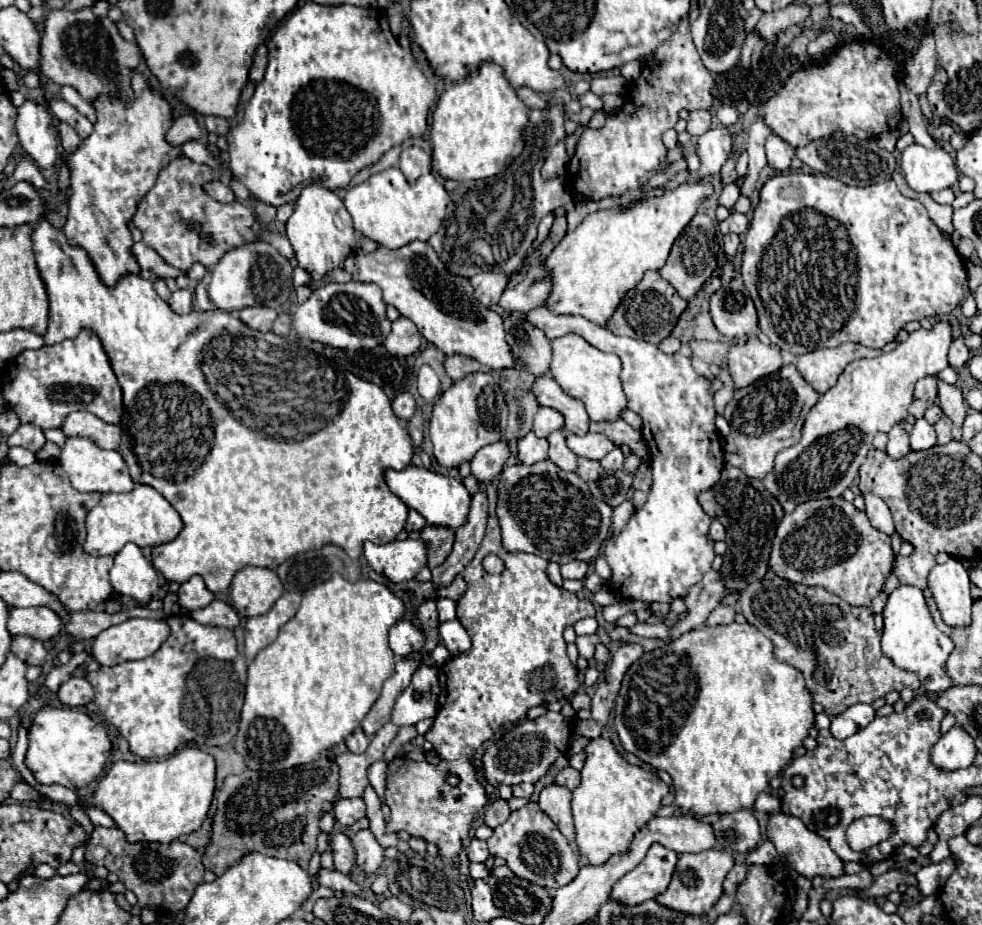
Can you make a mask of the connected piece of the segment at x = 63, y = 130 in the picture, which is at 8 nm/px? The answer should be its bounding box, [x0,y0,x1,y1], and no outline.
[57,122,81,152]

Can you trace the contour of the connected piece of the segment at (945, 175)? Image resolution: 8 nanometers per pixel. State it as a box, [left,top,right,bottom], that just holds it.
[901,144,959,192]

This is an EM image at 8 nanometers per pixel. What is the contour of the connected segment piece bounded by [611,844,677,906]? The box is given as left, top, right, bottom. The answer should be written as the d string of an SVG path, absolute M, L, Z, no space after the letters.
M651 844L645 858L615 882L611 898L625 906L637 906L645 900L655 898L657 894L667 890L675 864L677 852L661 844Z

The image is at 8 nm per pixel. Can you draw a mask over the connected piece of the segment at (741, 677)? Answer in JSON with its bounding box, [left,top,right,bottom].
[615,624,815,818]

